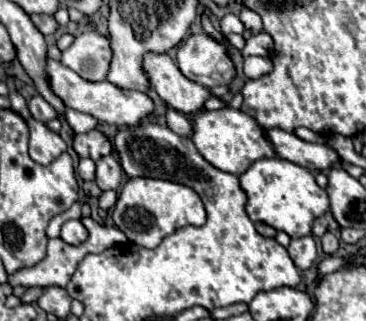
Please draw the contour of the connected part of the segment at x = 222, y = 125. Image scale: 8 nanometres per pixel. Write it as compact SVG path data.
M225 107L219 111L201 111L195 115L195 129L193 129L193 143L199 149L199 153L217 169L233 175L245 173L251 163L257 159L275 157L275 149L267 137L267 129L263 129L251 115Z

